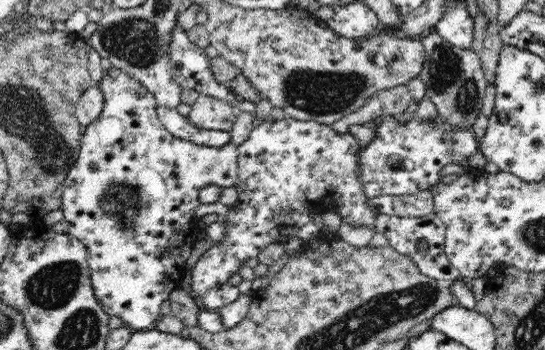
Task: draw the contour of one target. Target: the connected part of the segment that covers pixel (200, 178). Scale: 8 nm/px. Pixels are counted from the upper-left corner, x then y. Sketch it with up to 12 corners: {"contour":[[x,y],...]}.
{"contour":[[112,68],[63,183],[108,317],[150,330],[238,146]]}

